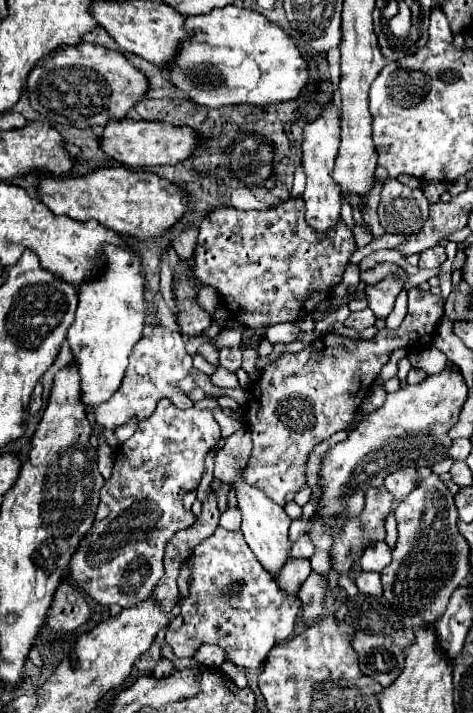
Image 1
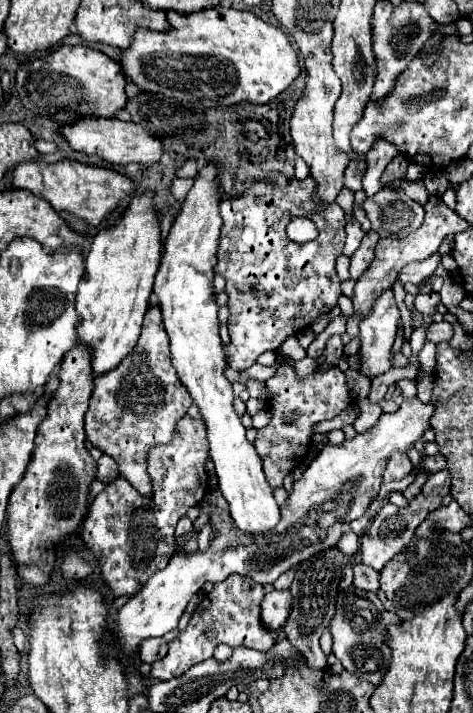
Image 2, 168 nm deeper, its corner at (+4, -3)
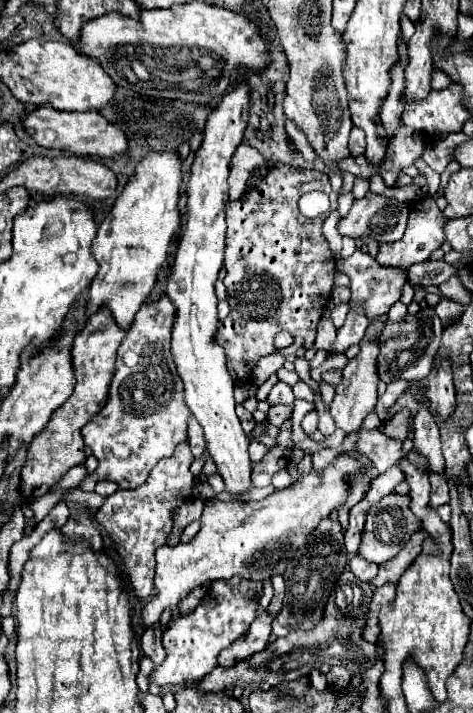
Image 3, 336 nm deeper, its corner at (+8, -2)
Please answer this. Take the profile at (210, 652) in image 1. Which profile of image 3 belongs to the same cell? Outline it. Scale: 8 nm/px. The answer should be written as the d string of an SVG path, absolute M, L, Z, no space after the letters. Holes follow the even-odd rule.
M262 611L260 615L256 615L250 629L218 655L218 663L222 667L232 667L236 661L266 649L272 635L272 621L274 617L268 611Z

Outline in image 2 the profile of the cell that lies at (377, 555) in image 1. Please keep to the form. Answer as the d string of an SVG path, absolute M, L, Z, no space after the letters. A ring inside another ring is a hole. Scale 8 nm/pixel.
M444 468L440 472L434 472L428 476L426 484L422 486L420 494L416 498L412 498L408 502L408 506L404 508L398 508L394 504L384 504L382 510L370 520L370 524L366 526L366 532L360 536L360 556L362 556L362 562L372 566L374 570L382 570L384 564L388 560L392 560L398 552L402 552L412 536L414 536L414 530L418 528L418 524L434 510L438 510L442 506L442 498L450 494L450 472Z

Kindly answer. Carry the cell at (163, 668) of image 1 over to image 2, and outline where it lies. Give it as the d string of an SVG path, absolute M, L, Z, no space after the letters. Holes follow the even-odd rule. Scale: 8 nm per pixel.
M228 576L224 582L214 584L212 592L208 592L208 606L196 608L190 618L190 624L178 634L176 640L168 644L168 654L152 664L150 678L154 680L172 680L182 676L190 666L212 656L218 644L228 644L232 648L246 646L254 650L270 650L276 644L278 632L270 632L264 628L260 620L260 602L264 598L262 584L250 580L248 576Z

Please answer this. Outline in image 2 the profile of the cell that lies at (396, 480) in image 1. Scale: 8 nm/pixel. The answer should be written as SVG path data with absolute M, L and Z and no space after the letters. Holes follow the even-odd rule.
M396 452L394 456L390 456L390 460L386 460L386 468L384 468L382 480L384 480L384 482L390 482L390 480L402 480L410 470L412 470L410 458L408 458L406 454Z

